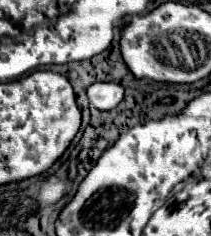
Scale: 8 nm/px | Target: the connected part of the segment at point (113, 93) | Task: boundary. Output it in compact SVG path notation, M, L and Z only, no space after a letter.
M95 82L87 88L87 98L97 110L113 110L123 100L123 86L115 82Z

